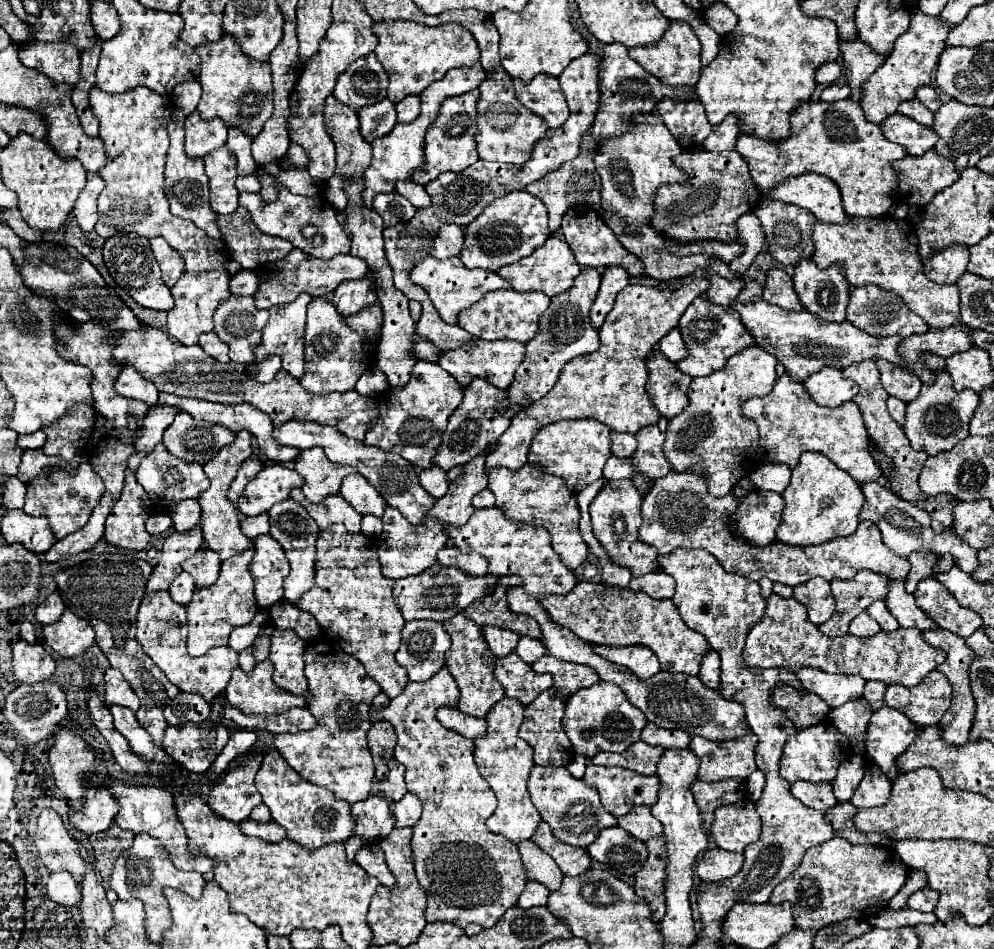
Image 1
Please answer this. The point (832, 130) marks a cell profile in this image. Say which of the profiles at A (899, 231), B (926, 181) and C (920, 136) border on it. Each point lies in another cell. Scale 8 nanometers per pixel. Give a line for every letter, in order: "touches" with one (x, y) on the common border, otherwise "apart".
A: touches (869, 217)
B: touches (896, 175)
C: touches (890, 140)

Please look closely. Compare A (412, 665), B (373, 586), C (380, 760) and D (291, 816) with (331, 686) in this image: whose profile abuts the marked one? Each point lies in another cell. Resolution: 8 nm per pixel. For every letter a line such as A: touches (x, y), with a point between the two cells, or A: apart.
A: apart
B: touches (355, 658)
C: touches (369, 750)
D: touches (309, 780)

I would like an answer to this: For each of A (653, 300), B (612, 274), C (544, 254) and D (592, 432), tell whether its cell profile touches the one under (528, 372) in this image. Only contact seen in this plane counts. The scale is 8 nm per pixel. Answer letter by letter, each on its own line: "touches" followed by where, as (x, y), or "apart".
A: touches (561, 371)
B: touches (592, 304)
C: touches (570, 286)
D: apart

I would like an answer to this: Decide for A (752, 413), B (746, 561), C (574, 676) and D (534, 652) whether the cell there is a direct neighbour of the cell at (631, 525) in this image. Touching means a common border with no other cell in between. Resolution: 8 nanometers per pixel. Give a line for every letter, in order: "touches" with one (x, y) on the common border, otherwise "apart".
A: apart
B: touches (639, 528)
C: apart
D: apart

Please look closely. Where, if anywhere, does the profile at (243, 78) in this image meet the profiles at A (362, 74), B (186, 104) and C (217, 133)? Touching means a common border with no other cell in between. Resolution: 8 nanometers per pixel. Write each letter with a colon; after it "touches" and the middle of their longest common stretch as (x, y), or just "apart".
A: apart
B: touches (200, 93)
C: touches (212, 119)

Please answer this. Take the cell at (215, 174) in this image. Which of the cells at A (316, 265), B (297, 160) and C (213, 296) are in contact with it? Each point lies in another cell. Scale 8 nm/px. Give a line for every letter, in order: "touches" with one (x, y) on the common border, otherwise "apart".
A: apart
B: apart
C: apart

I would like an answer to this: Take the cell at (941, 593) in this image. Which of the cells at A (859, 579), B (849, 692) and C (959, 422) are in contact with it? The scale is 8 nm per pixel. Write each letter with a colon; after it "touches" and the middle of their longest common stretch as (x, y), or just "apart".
A: apart
B: apart
C: apart

